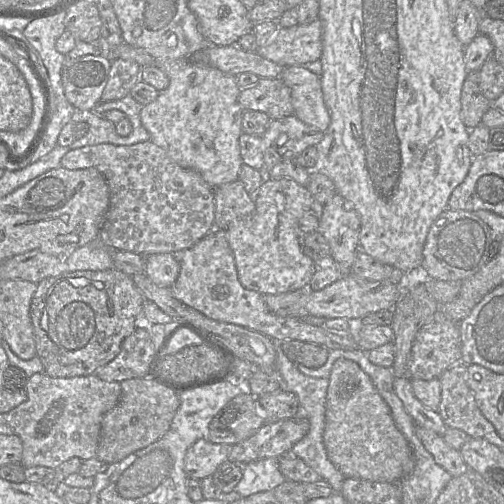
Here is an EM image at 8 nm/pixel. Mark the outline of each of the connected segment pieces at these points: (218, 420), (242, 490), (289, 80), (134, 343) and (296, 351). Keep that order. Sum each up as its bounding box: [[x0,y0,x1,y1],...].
[[205,391,264,445],[235,458,285,497],[280,66,330,132],[94,323,154,383],[281,339,329,368]]

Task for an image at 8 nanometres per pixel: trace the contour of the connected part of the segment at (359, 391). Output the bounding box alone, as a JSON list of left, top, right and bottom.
[323,358,415,483]

